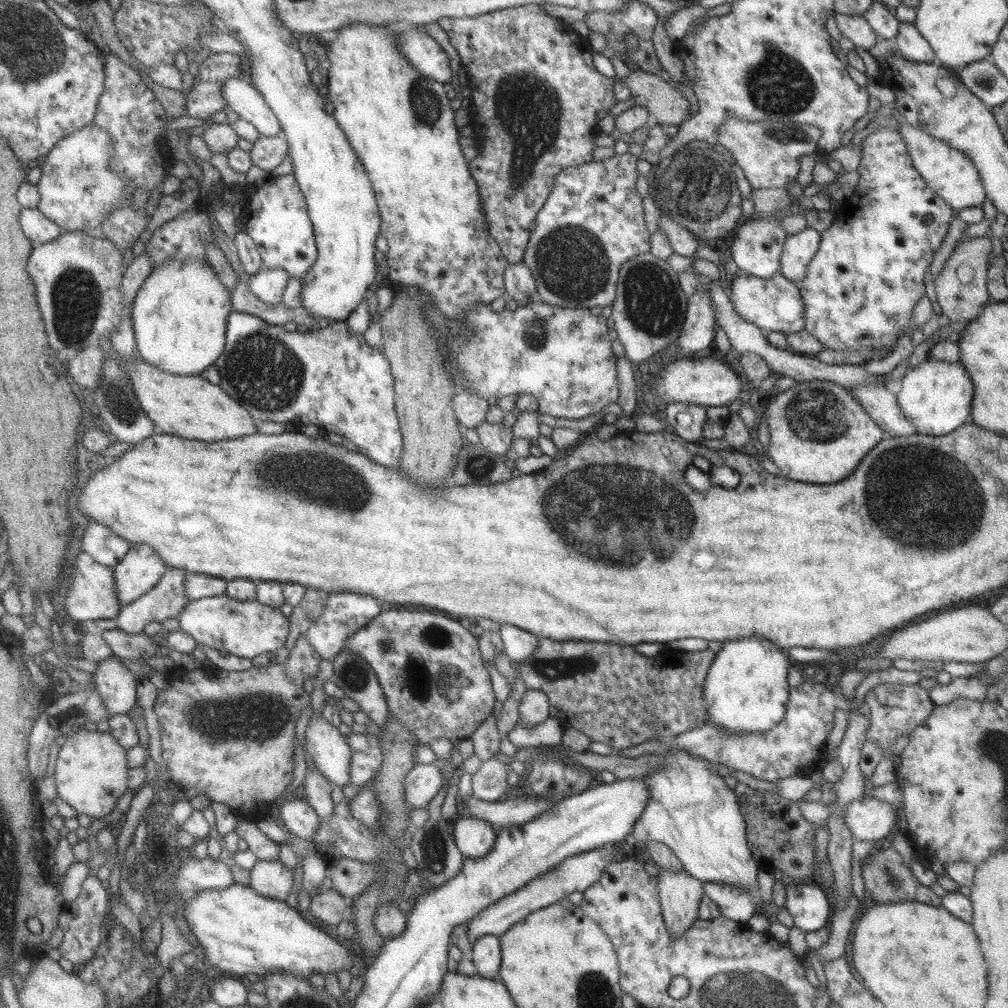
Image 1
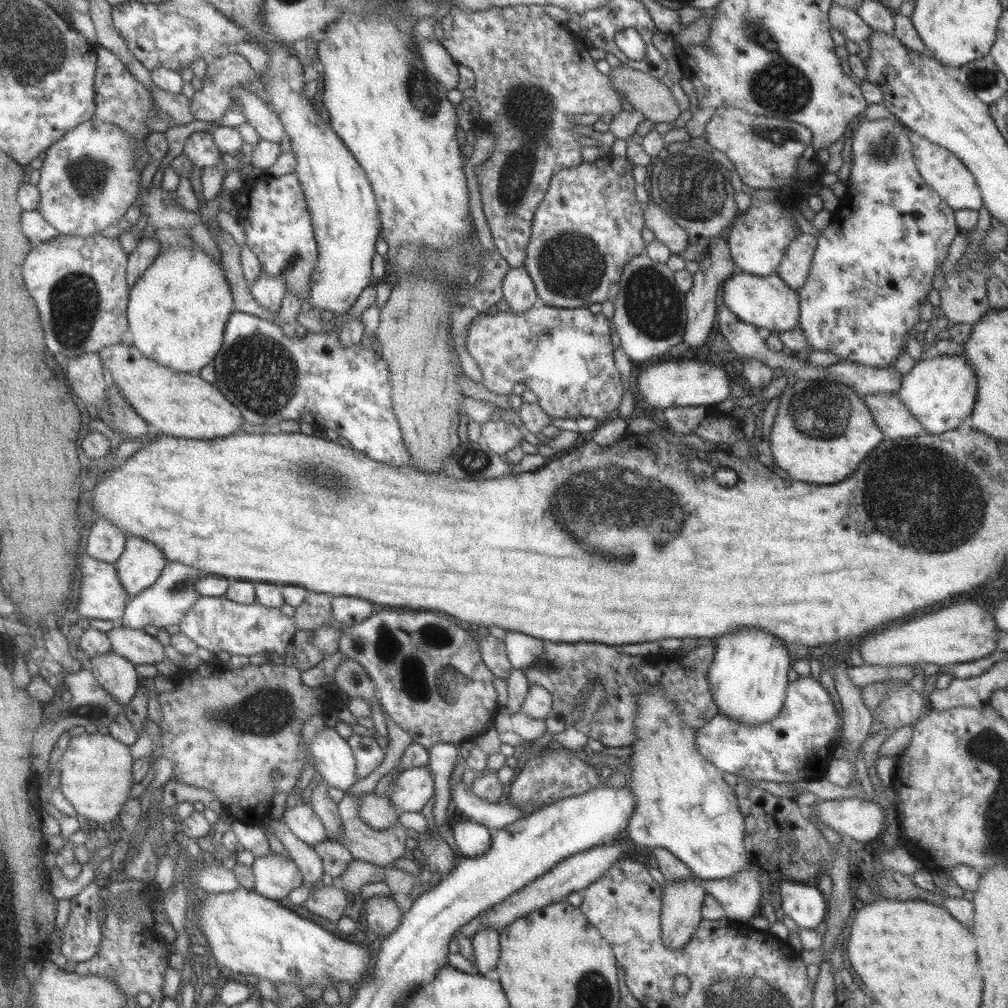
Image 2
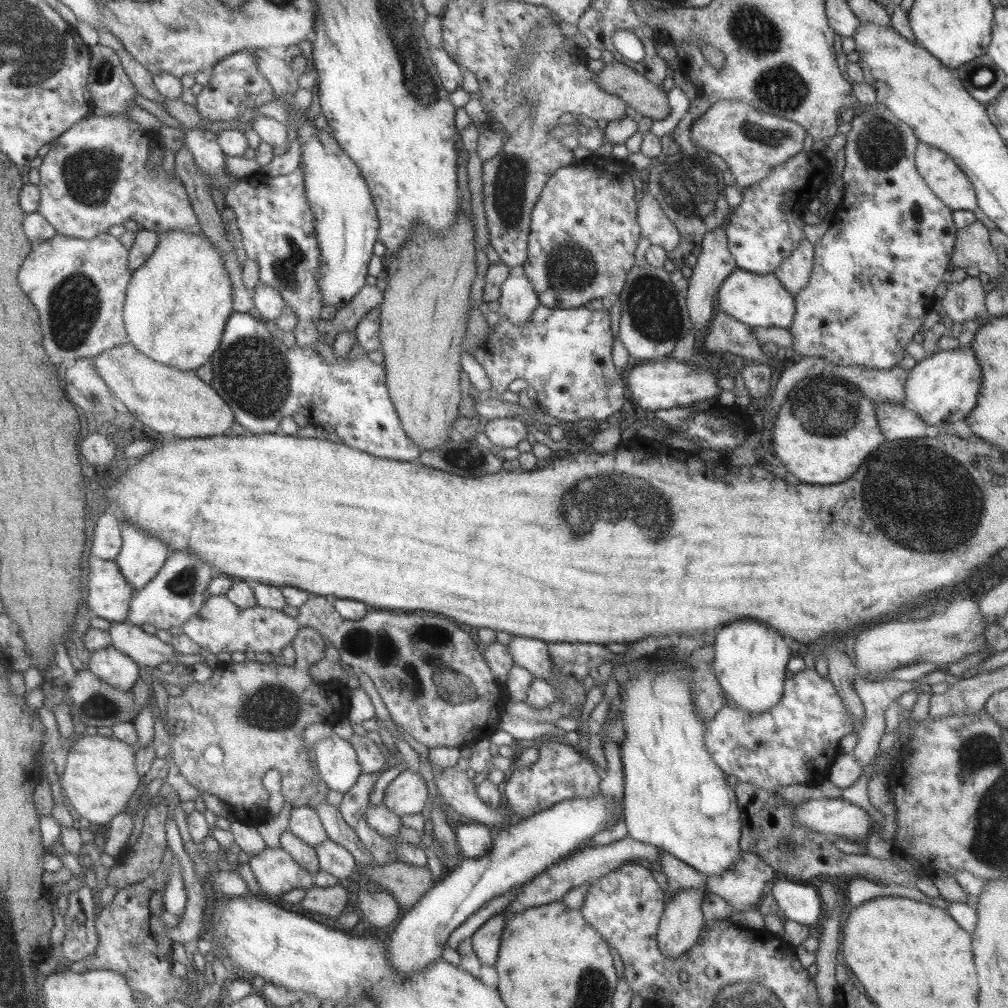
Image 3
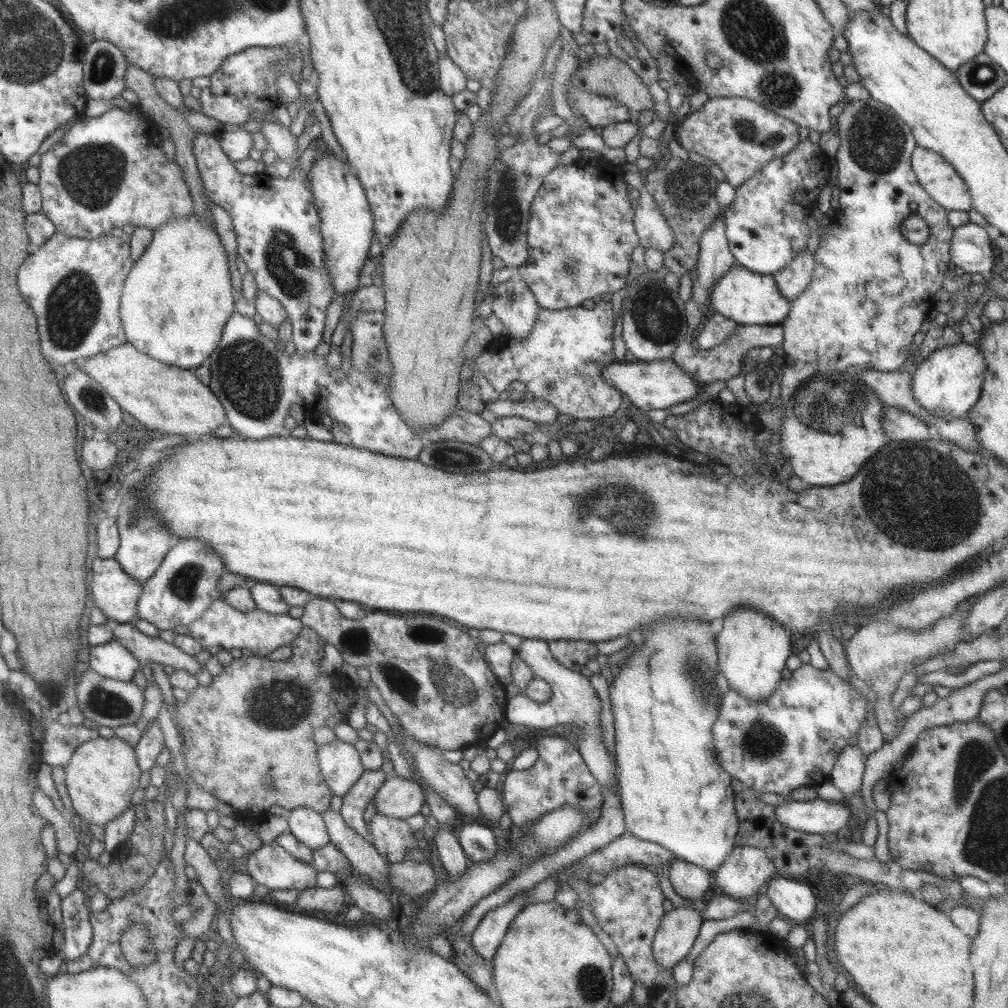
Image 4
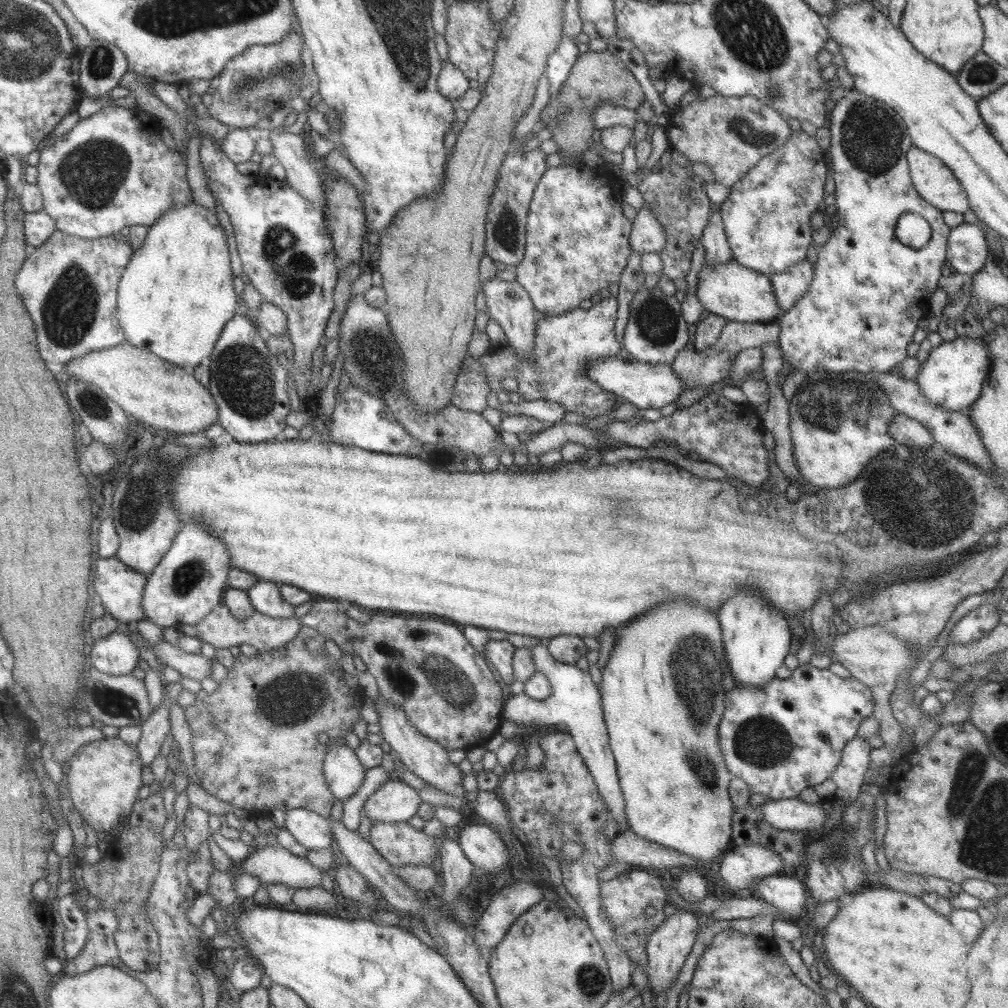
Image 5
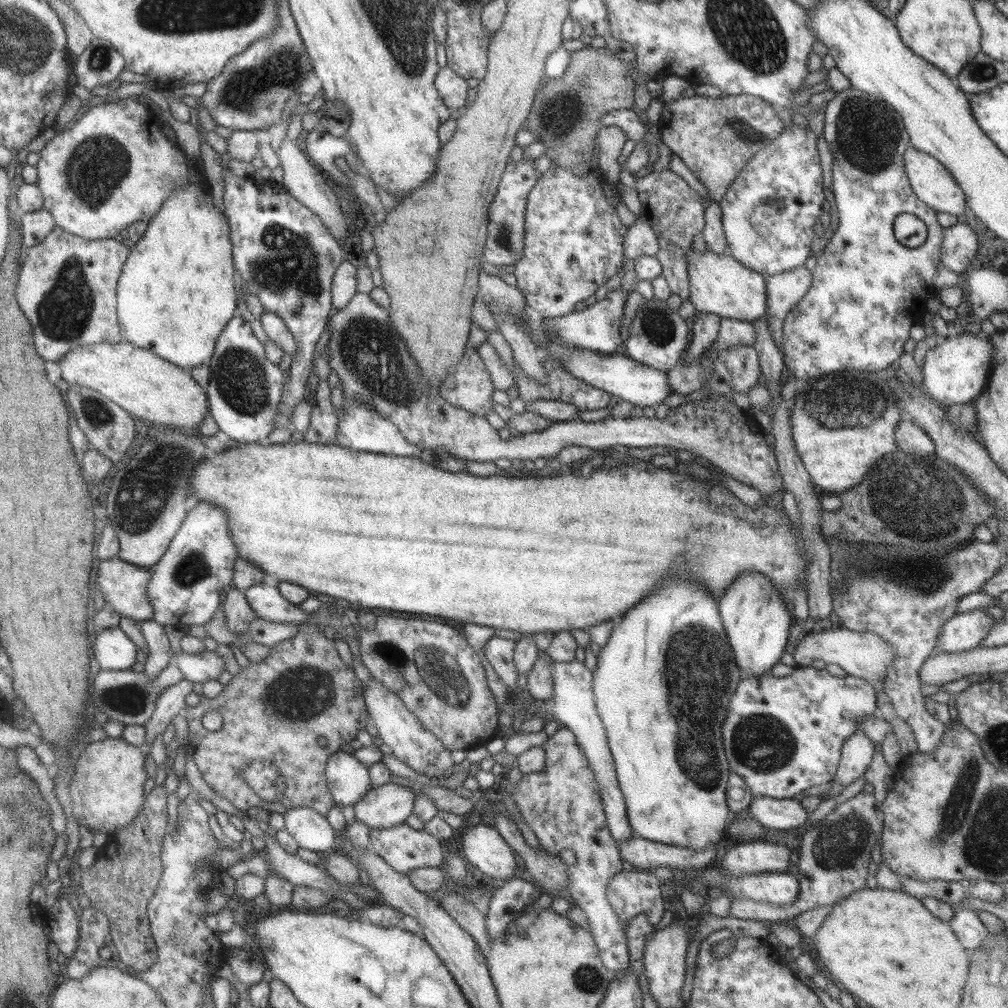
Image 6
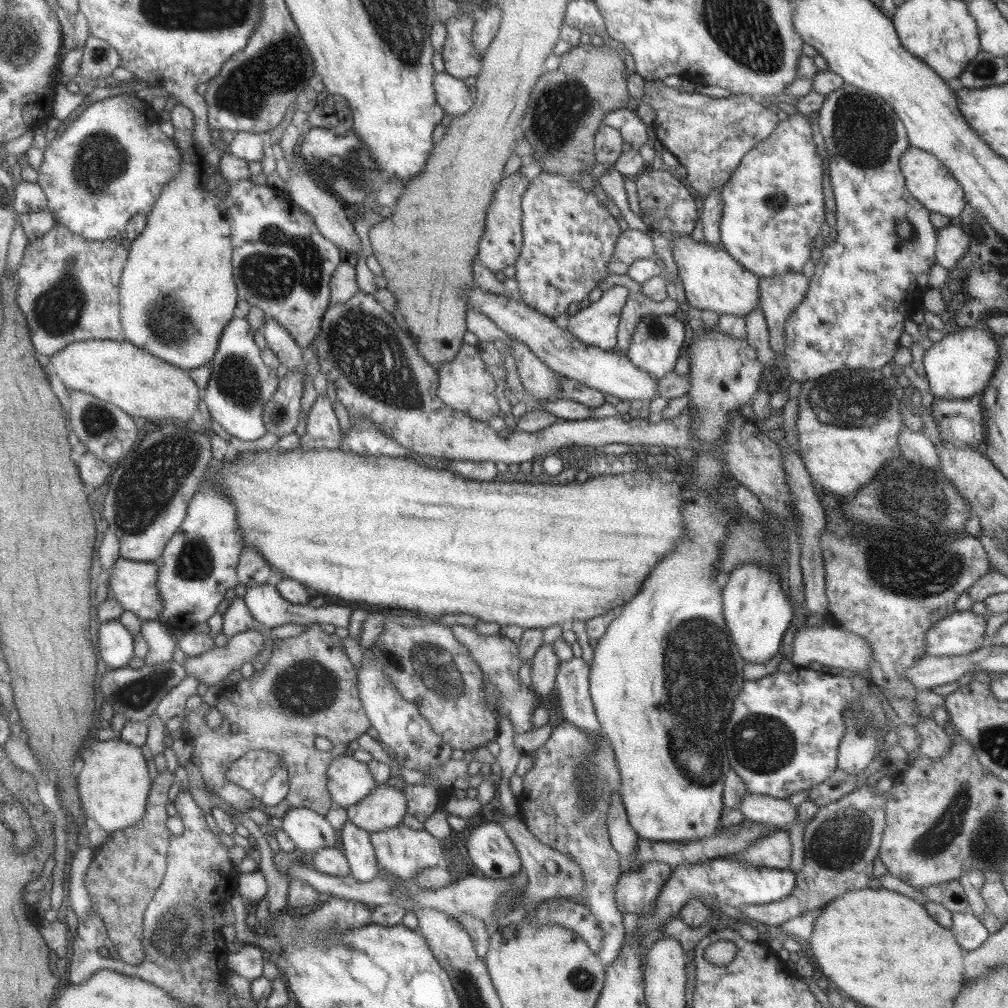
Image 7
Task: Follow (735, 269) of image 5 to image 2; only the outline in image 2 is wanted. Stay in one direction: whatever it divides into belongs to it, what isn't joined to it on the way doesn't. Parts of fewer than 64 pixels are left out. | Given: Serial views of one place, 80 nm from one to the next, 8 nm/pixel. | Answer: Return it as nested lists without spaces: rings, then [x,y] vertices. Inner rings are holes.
[[[743,271],[733,272],[722,284],[721,298],[722,304],[741,322],[756,326],[760,331],[786,331],[797,326],[798,294],[776,274],[755,276]]]

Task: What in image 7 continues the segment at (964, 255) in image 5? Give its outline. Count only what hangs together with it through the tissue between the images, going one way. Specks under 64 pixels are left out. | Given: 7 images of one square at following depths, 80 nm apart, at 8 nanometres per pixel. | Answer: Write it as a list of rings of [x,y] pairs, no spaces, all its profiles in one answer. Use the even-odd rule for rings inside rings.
[[[945,226],[937,229],[934,248],[934,264],[949,270],[959,256],[965,252],[969,236],[959,226]]]

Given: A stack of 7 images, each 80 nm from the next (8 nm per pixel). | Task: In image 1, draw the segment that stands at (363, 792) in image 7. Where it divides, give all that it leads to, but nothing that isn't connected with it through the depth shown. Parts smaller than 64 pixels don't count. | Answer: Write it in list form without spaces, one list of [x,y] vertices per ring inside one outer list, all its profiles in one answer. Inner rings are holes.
[[[325,719],[310,722],[305,731],[305,748],[316,769],[334,786],[350,784],[350,748],[337,728]]]

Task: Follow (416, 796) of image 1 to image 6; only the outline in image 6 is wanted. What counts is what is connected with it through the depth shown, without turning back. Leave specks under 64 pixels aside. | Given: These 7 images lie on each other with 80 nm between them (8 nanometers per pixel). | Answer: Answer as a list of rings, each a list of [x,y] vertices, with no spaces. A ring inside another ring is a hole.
[[[388,782],[371,787],[349,806],[350,814],[370,830],[389,828],[403,823],[409,816],[415,795],[415,790]]]

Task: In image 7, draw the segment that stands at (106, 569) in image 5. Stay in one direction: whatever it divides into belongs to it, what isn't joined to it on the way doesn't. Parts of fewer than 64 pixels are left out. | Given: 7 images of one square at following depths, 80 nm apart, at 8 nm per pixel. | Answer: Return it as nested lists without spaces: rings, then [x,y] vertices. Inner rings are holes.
[[[123,558],[117,559],[117,562],[111,567],[111,571],[105,571],[102,578],[107,584],[107,595],[123,608],[123,612],[133,612],[140,620],[156,620],[163,607],[163,602],[159,602],[157,594],[157,568],[158,562],[137,562]]]

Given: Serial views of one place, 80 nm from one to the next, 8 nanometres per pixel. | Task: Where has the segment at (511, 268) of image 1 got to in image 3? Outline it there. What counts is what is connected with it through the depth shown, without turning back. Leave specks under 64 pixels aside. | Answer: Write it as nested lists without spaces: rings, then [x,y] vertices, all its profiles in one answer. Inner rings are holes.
[[[512,270],[501,283],[497,302],[499,316],[504,316],[511,324],[524,326],[538,305],[538,298],[528,278],[519,270]]]

